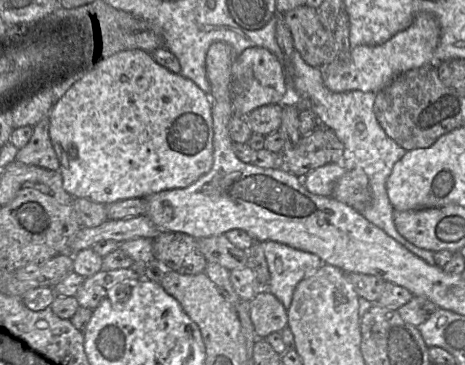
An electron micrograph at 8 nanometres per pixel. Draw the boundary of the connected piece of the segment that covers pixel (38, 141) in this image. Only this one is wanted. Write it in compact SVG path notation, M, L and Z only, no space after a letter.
M48 116L34 126L29 142L18 150L16 161L48 170L59 170L59 160L50 139L49 126Z

